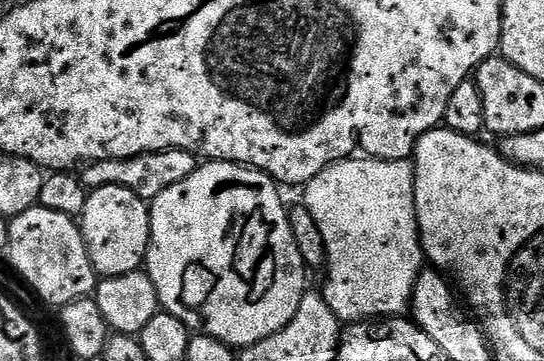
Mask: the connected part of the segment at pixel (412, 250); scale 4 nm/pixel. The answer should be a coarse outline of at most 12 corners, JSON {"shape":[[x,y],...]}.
{"shape":[[413,163],[306,183],[340,322],[403,315],[422,269]]}

